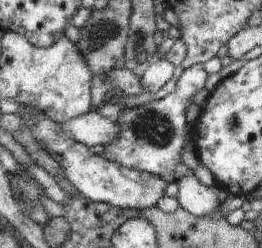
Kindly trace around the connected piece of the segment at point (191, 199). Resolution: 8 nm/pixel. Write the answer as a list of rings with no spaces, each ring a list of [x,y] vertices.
[[[194,174],[183,177],[177,182],[176,196],[180,207],[196,217],[211,214],[219,204],[218,185],[210,187],[199,182]]]

